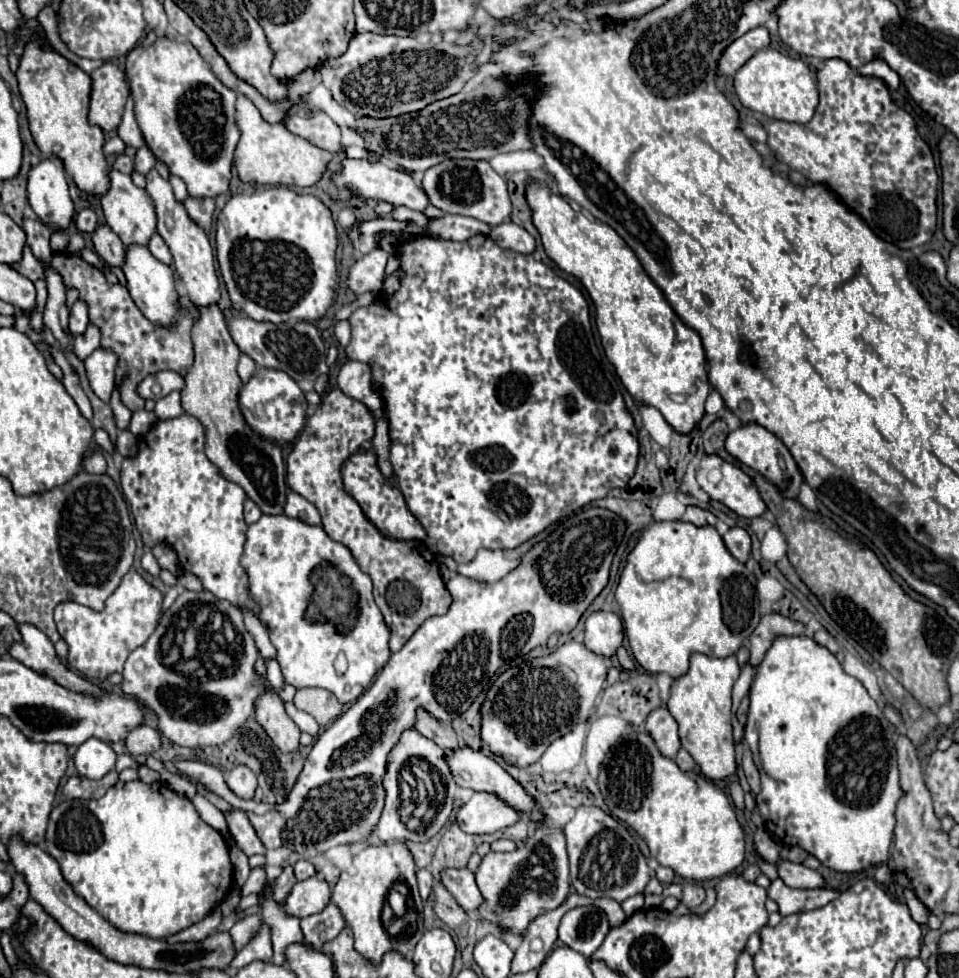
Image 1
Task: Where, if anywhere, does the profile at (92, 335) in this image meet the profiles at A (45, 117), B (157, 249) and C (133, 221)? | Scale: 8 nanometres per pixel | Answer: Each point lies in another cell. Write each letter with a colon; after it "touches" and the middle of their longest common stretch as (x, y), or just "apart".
A: apart
B: apart
C: apart

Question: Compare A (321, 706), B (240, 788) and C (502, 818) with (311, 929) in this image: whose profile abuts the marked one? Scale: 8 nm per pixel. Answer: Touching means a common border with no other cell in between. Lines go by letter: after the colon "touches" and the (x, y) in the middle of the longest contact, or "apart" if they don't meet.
A: apart
B: apart
C: apart

